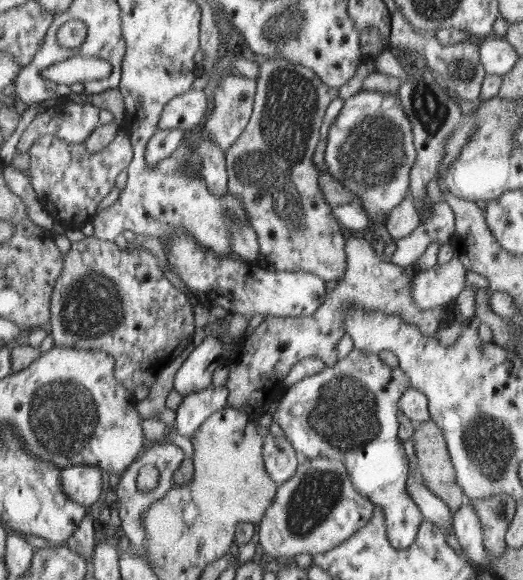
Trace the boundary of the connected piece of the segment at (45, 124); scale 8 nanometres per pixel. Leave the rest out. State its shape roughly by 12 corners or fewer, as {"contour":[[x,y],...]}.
{"contour":[[92,103],[48,107],[20,137],[82,143],[100,125]]}

